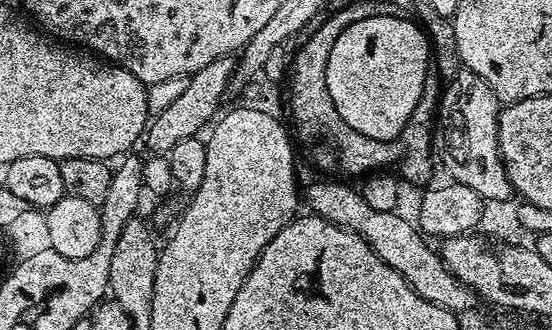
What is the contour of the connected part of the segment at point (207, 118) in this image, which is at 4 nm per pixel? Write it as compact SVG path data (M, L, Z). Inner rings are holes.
M227 56L212 60L212 64L204 64L204 68L189 75L188 88L176 100L172 101L168 108L155 113L149 119L144 142L154 149L151 151L155 155L169 155L170 150L176 148L176 144L180 140L199 137L203 133L201 130L205 131L215 121L216 115L219 113L218 105L221 104L222 97L226 94L226 85L231 85L235 69L235 59Z

